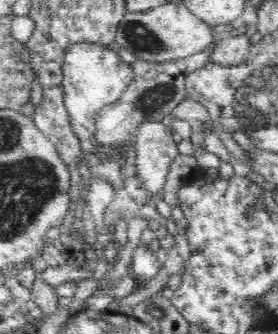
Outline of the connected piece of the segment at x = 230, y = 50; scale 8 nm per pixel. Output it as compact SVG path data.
M251 31L239 33L234 37L227 35L219 38L216 48L212 51L210 61L220 65L238 65L243 62L252 47Z

